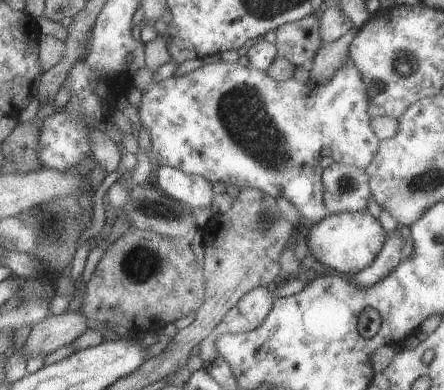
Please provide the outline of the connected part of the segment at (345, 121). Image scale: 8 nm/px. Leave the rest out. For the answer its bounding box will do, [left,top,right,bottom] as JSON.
[135,55,381,229]

